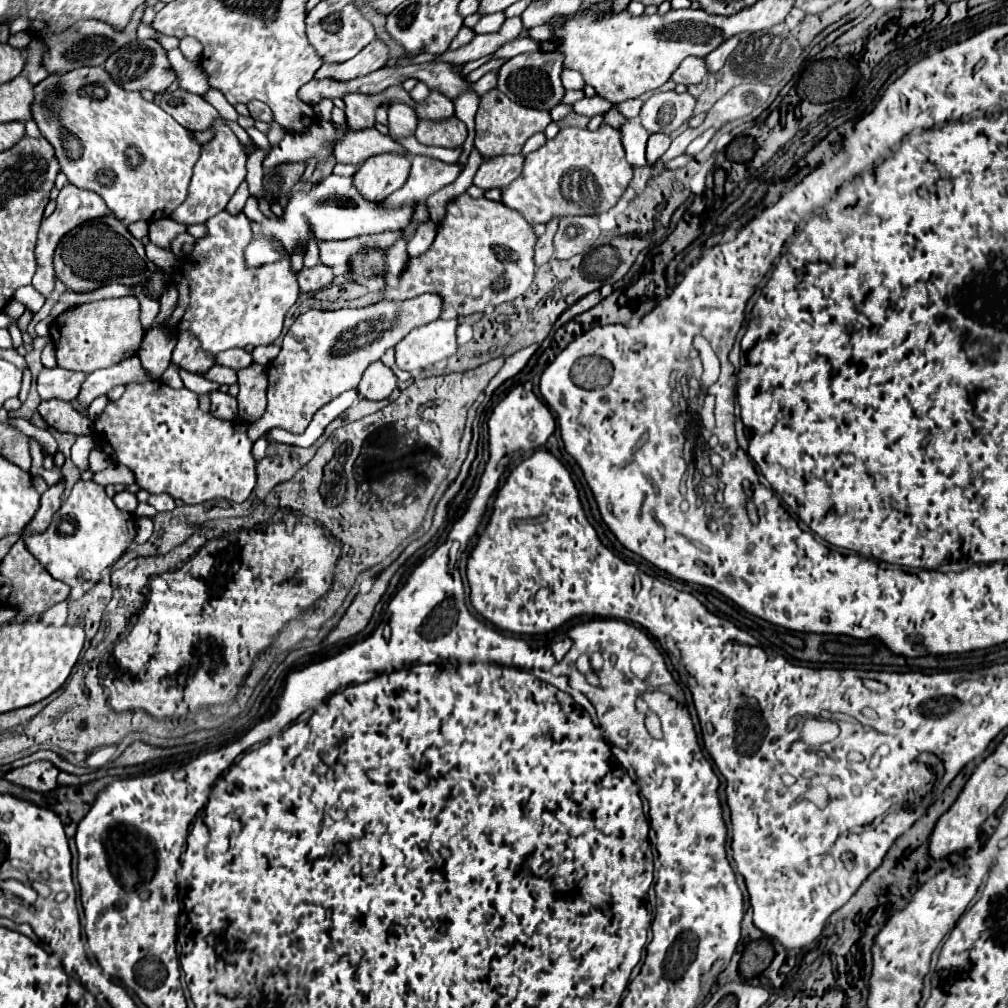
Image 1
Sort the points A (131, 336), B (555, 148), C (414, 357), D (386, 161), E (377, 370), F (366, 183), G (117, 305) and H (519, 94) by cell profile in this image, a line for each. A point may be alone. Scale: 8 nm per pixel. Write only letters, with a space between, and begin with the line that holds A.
A G
B
C
D F
E
H

